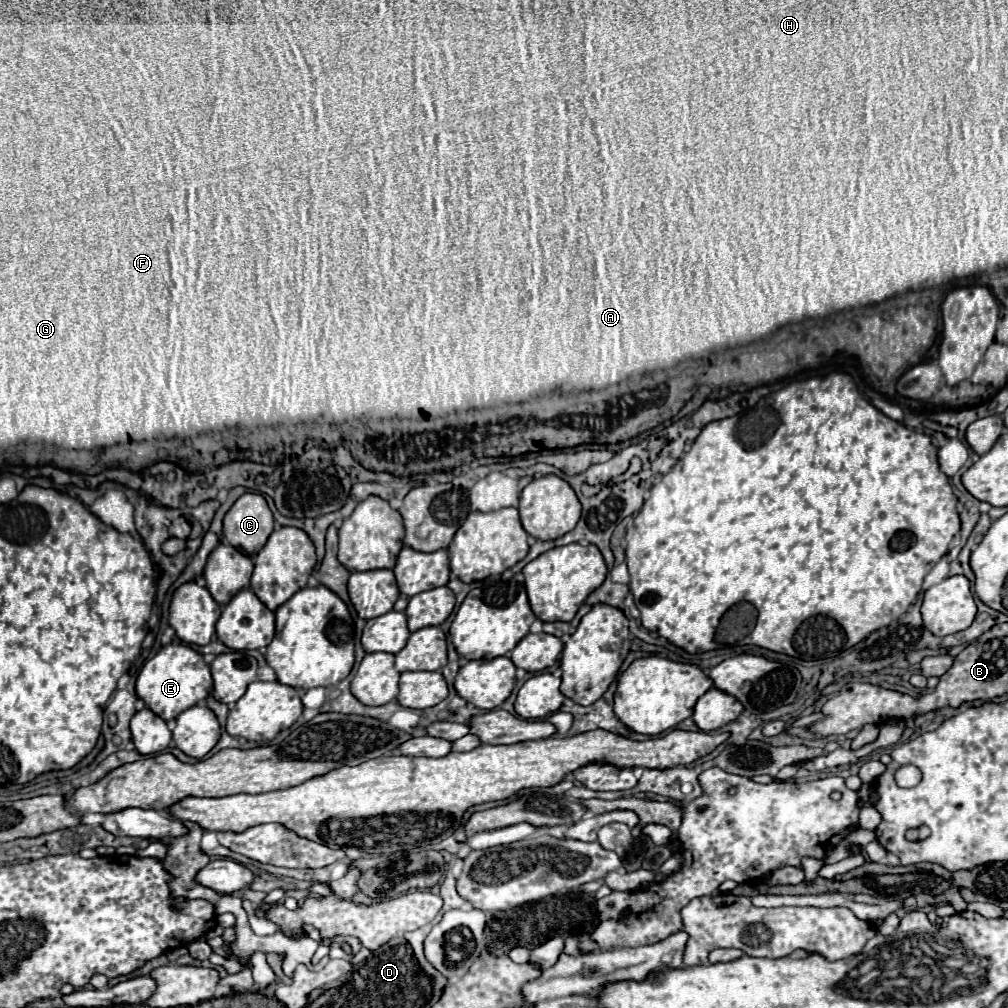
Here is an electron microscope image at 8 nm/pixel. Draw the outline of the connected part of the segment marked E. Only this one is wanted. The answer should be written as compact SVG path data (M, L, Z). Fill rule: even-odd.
M186 643L164 645L152 659L144 663L136 679L136 695L164 721L176 719L182 711L186 711L186 707L192 707L194 703L206 699L210 691L212 691L210 667L202 659L202 655Z

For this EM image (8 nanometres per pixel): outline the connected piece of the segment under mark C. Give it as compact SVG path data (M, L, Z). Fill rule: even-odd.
M244 493L224 517L224 537L236 549L254 555L274 531L272 511L260 493Z

